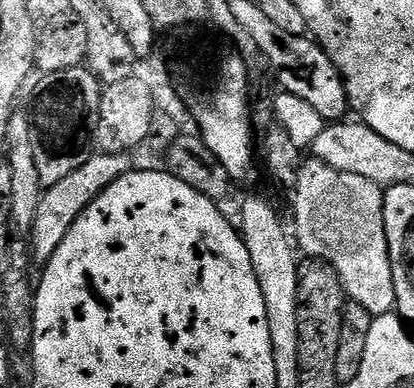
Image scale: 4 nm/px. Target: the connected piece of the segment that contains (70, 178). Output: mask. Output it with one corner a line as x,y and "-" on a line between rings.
92,152
77,171
72,171
61,183
53,183
44,188
41,199
37,203
37,213
33,215
33,223
29,240
31,240
31,253
39,260
46,263
51,256
61,247
61,239
69,235
75,220
86,211
104,189
110,187
121,175
132,172
131,157
126,153
103,154

